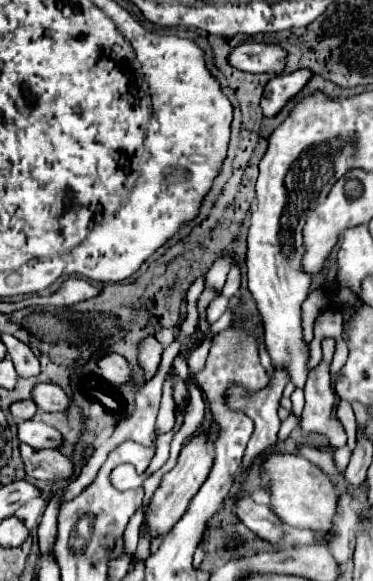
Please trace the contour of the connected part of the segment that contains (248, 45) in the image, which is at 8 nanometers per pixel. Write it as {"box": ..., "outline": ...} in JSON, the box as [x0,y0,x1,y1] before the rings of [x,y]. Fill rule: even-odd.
{"box":[229,42,287,74],"outline":[[[245,42],[237,46],[229,62],[243,72],[251,74],[281,74],[287,62],[287,50],[283,50],[279,44],[261,44],[261,42]]]}

